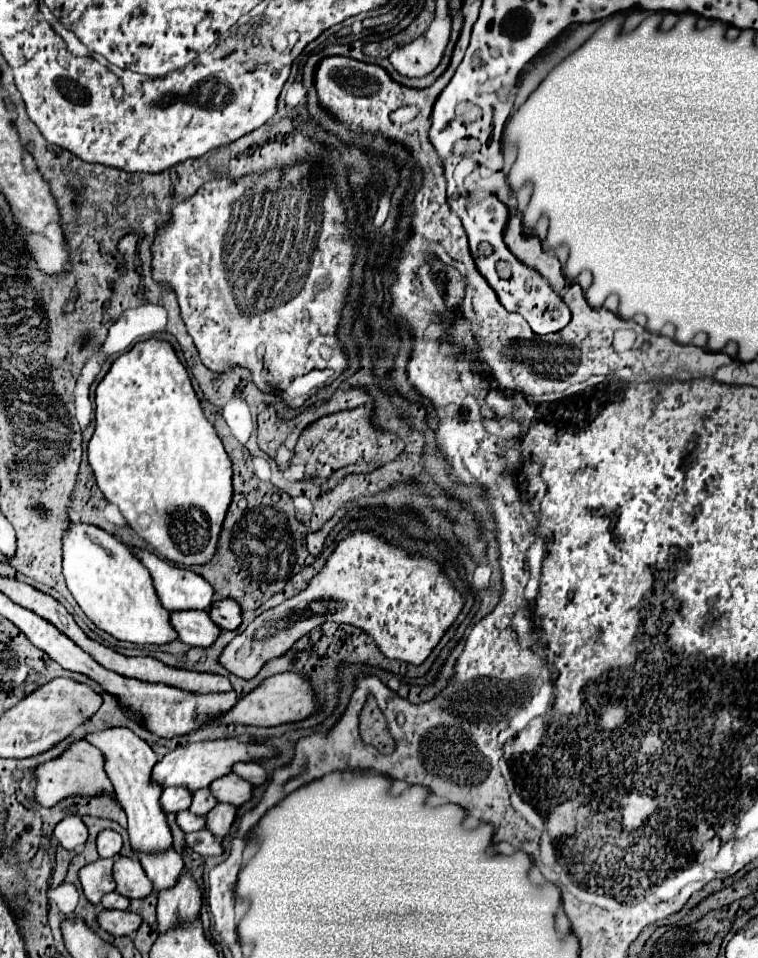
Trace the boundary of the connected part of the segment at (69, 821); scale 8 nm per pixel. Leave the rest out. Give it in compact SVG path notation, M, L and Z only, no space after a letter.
M67 815L65 819L61 819L55 825L53 837L59 841L59 845L63 849L79 851L83 847L83 843L87 841L87 827L79 815Z

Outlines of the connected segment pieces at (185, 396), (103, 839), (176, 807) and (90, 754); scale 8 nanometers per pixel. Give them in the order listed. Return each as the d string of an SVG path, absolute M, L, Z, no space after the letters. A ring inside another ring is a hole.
M147 339L119 355L97 385L95 405L95 431L87 445L87 457L105 499L115 503L125 521L165 559L183 565L209 561L215 553L221 523L233 497L231 461L215 427L205 417L189 373L179 361L173 345L169 341ZM141 513L153 519L147 529L137 525Z
M103 829L97 835L97 849L99 849L99 857L115 857L121 851L121 835L113 829Z
M167 787L167 789L163 789L159 803L161 803L163 813L183 811L191 803L191 791L183 789L183 787Z
M77 739L67 747L59 757L49 759L47 763L41 763L31 771L33 779L33 791L35 791L35 801L41 803L43 807L53 807L57 801L69 797L69 795L95 795L99 791L109 791L111 793L111 781L105 775L103 769L103 755L99 749L89 745L85 739Z

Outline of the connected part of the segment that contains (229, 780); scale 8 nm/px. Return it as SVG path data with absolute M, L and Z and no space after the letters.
M235 773L219 777L209 785L209 791L217 801L223 801L223 803L229 803L229 805L235 805L235 807L249 801L251 789L253 789L253 785L243 781Z

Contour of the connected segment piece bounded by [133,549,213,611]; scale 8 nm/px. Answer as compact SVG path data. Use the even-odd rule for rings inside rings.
M133 549L133 555L149 569L153 587L159 595L161 605L167 611L185 611L185 609L209 609L213 603L213 587L201 575L173 567L171 563L151 555L143 549Z

